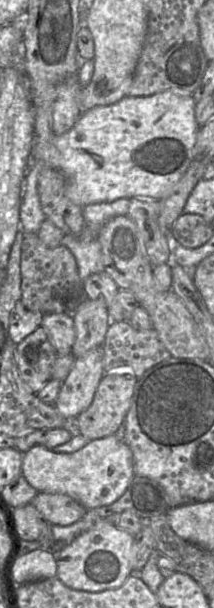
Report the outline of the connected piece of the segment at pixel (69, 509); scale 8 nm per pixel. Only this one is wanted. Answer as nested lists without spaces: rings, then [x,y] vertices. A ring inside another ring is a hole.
[[[38,492],[31,504],[50,525],[68,526],[86,513],[86,509],[80,503],[60,493]]]

